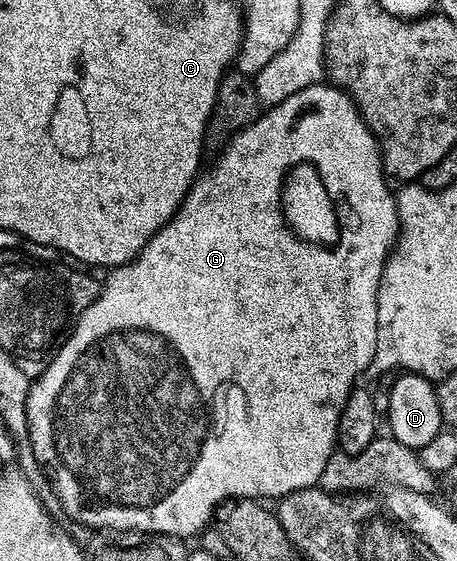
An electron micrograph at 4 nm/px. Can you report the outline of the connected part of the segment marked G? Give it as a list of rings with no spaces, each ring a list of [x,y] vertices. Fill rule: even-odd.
[[[332,83],[312,84],[299,94],[291,94],[291,98],[262,111],[254,124],[248,124],[242,132],[238,132],[224,148],[220,149],[218,156],[221,157],[218,158],[217,165],[214,168],[206,167],[194,180],[193,185],[189,188],[188,196],[181,203],[180,210],[175,213],[172,220],[160,228],[156,236],[150,238],[147,246],[143,246],[143,250],[132,262],[121,264],[106,275],[109,277],[106,278],[105,284],[103,280],[100,285],[99,295],[91,302],[91,306],[87,306],[87,310],[83,310],[83,314],[77,319],[77,323],[73,325],[68,337],[61,344],[53,363],[47,366],[47,370],[42,376],[36,377],[30,383],[27,394],[27,406],[29,407],[27,422],[29,423],[31,450],[37,452],[39,466],[44,468],[49,484],[55,490],[58,498],[61,499],[63,510],[67,510],[69,516],[74,517],[80,524],[86,524],[88,528],[96,529],[97,524],[125,524],[124,531],[126,533],[140,532],[167,536],[181,534],[177,532],[188,532],[189,535],[193,536],[196,532],[204,530],[205,523],[209,519],[210,521],[214,519],[218,508],[234,498],[258,502],[269,502],[265,500],[276,502],[282,496],[291,494],[295,490],[303,490],[316,485],[323,474],[325,460],[331,458],[331,454],[335,451],[339,414],[343,410],[350,392],[360,381],[357,379],[360,378],[361,371],[364,373],[368,369],[369,363],[373,361],[375,293],[379,290],[379,282],[383,278],[385,261],[389,259],[391,245],[397,238],[397,197],[391,194],[391,188],[389,192],[390,181],[385,179],[385,167],[381,164],[381,145],[375,142],[371,129],[366,128],[365,120],[361,117],[361,111],[357,109],[356,102],[342,88],[334,87]],[[305,160],[313,160],[313,164],[317,164],[317,168],[305,168]],[[281,192],[285,192],[285,200],[289,200],[289,196],[293,196],[293,204],[301,204],[301,208],[305,208],[305,212],[309,212],[309,224],[325,224],[325,228],[329,228],[329,236],[313,236],[313,244],[301,244],[301,236],[293,236],[293,232],[286,230],[285,221],[277,210],[281,204]]]

